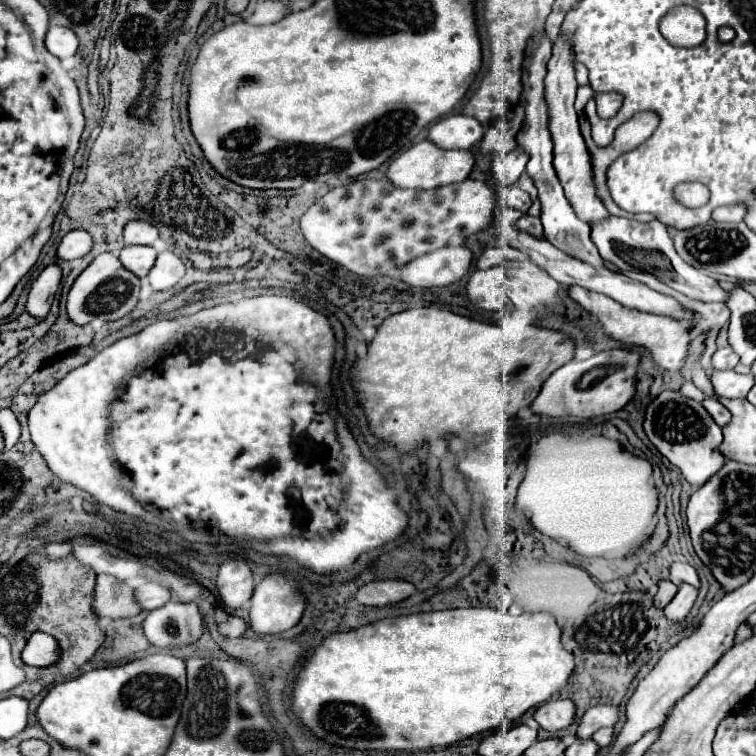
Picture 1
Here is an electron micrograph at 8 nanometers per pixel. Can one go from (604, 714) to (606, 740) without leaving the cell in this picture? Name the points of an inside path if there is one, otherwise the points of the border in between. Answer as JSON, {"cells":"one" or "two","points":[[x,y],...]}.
{"cells":"two","points":[[592,738],[592,736],[599,729],[605,727],[614,727]]}

